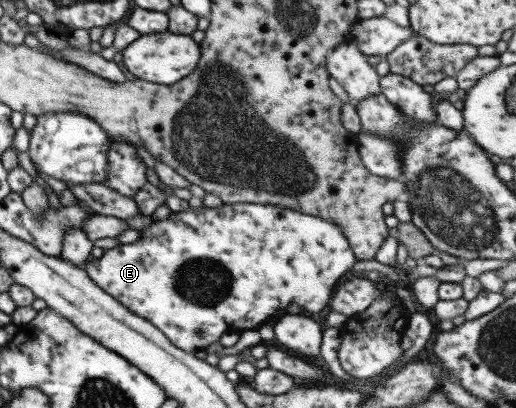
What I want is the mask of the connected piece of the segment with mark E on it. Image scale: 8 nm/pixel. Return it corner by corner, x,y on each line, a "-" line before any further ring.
257,203
225,204
220,208
189,208
181,212
171,212
164,220
153,220
152,223
139,230
142,235
138,241
129,244
119,244
114,248
106,249
105,254
98,259
93,258
86,264
87,276
94,281
104,292
121,302
130,312
149,320
158,330
161,330
170,339
174,346
191,353
194,350
206,349
210,344
218,342
226,333
241,333
245,330
258,330
263,324
271,320
276,310
286,309
290,304
300,306
305,314
312,314
324,310
329,304
338,280
345,272
354,267
357,262
348,239
342,233
340,225
332,223
322,217
310,216
306,213
296,212
290,208
282,209
276,205

